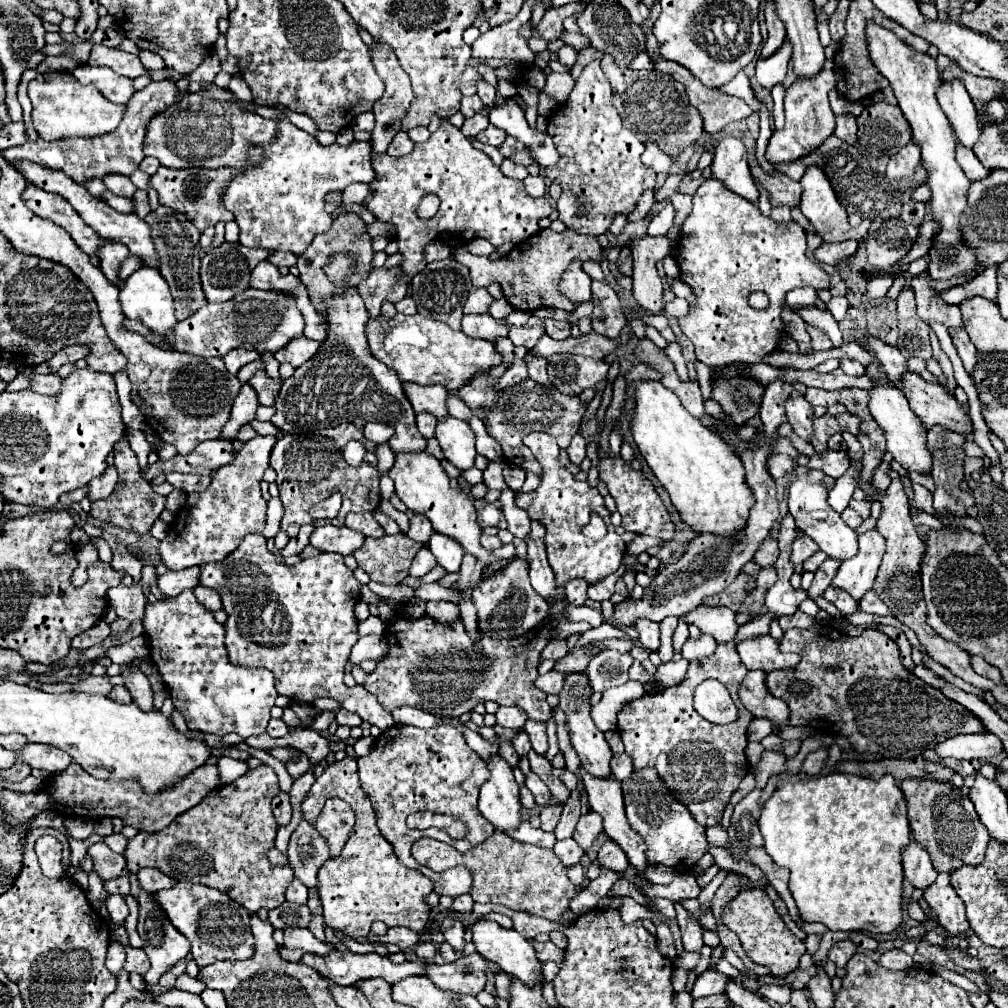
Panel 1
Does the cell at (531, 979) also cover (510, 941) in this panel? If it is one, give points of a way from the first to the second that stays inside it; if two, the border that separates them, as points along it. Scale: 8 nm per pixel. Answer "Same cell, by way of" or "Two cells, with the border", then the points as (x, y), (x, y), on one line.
Same cell, by way of (522, 961)

